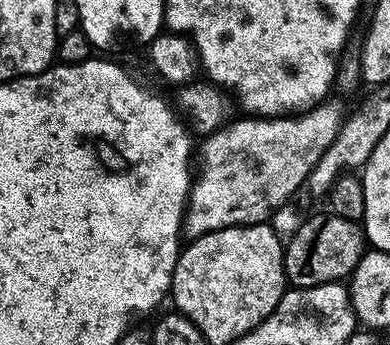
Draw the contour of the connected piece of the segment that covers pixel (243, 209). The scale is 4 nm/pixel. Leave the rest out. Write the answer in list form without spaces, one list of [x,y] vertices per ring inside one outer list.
[[[324,101],[310,107],[308,111],[300,111],[282,117],[248,117],[249,119],[239,119],[236,123],[228,122],[217,131],[210,132],[206,136],[207,141],[203,145],[203,172],[198,172],[196,183],[191,190],[189,196],[188,208],[185,212],[185,235],[188,240],[200,239],[205,233],[213,233],[217,229],[229,229],[230,227],[248,227],[251,223],[267,223],[270,215],[274,211],[279,211],[291,198],[295,195],[295,190],[302,188],[306,184],[307,178],[311,176],[311,170],[317,165],[317,161],[321,161],[321,157],[325,153],[325,149],[329,149],[329,145],[333,145],[333,141],[337,137],[340,129],[343,128],[345,120],[345,112],[339,103],[331,103],[332,101]]]

